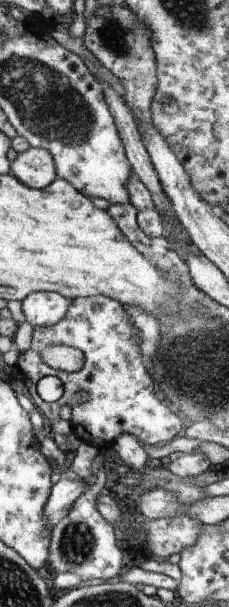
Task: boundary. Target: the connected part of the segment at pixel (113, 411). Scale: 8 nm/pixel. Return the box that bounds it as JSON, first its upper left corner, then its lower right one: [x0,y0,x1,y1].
[16,295,188,449]

